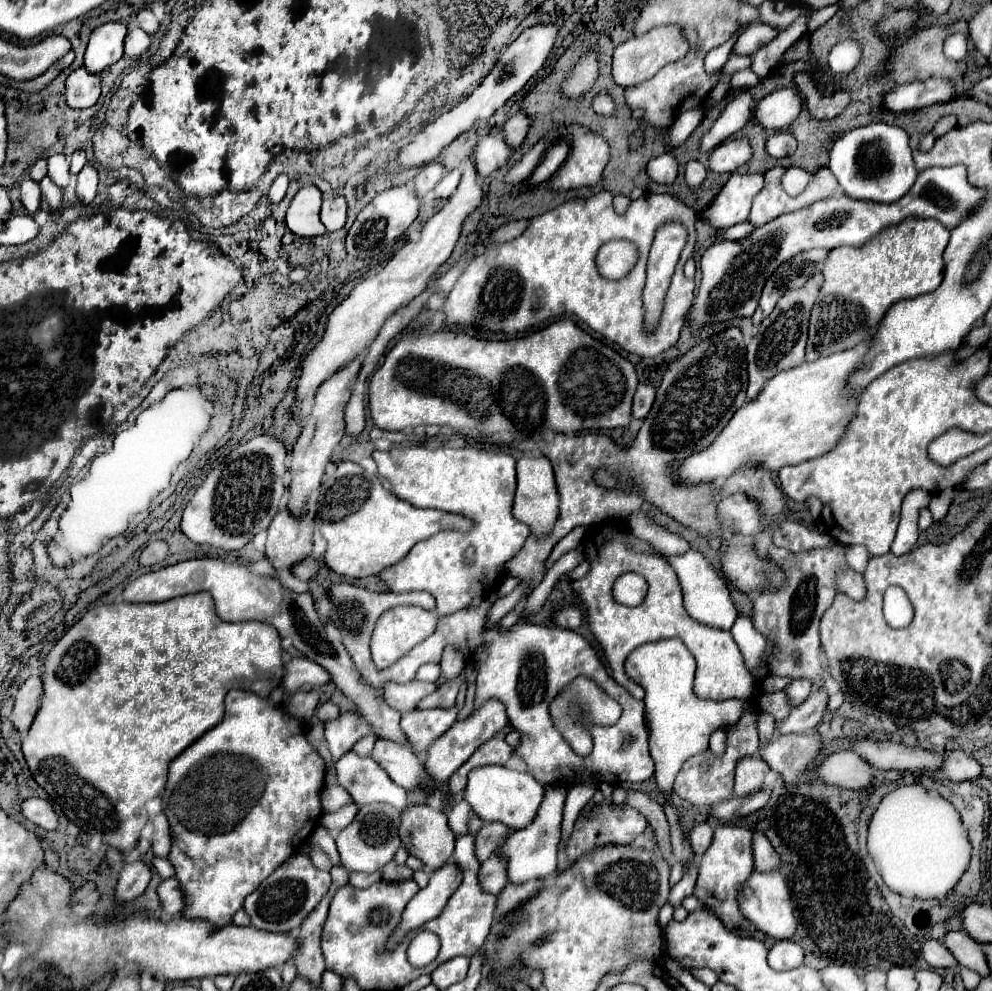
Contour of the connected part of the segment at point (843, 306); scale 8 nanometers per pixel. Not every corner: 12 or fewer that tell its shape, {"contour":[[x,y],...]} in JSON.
{"contour":[[907,217],[837,247],[807,361],[859,345],[943,279],[949,231]]}

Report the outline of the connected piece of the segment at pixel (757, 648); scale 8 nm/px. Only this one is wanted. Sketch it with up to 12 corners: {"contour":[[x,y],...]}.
{"contour":[[739,613],[731,635],[743,651],[745,665],[755,669],[765,637],[751,617]]}

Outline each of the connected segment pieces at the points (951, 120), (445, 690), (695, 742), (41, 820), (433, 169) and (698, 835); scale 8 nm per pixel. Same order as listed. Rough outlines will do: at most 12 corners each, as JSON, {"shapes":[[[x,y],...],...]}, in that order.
{"shapes":[[[954,115],[942,117],[934,126],[932,134],[939,138],[957,126]],[[461,679],[439,685],[419,703],[419,709],[451,709]],[[683,641],[637,647],[625,673],[645,689],[655,779],[671,793],[683,761],[747,701],[695,697]],[[25,799],[21,813],[35,825],[55,831],[57,815],[45,799]],[[427,163],[413,181],[419,197],[441,179],[441,163]],[[697,823],[687,841],[697,859],[709,847],[713,831],[707,823]]]}

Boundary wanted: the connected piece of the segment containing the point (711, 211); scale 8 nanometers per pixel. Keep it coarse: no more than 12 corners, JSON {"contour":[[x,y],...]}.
{"contour":[[733,173],[703,221],[727,229],[749,217],[763,175]]}

